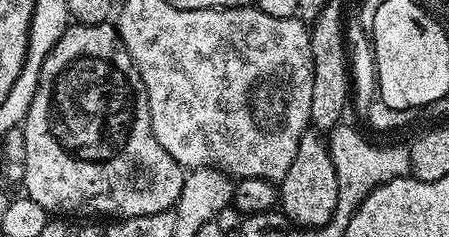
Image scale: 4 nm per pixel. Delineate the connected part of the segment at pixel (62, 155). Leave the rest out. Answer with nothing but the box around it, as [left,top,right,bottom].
[21,22,184,218]

